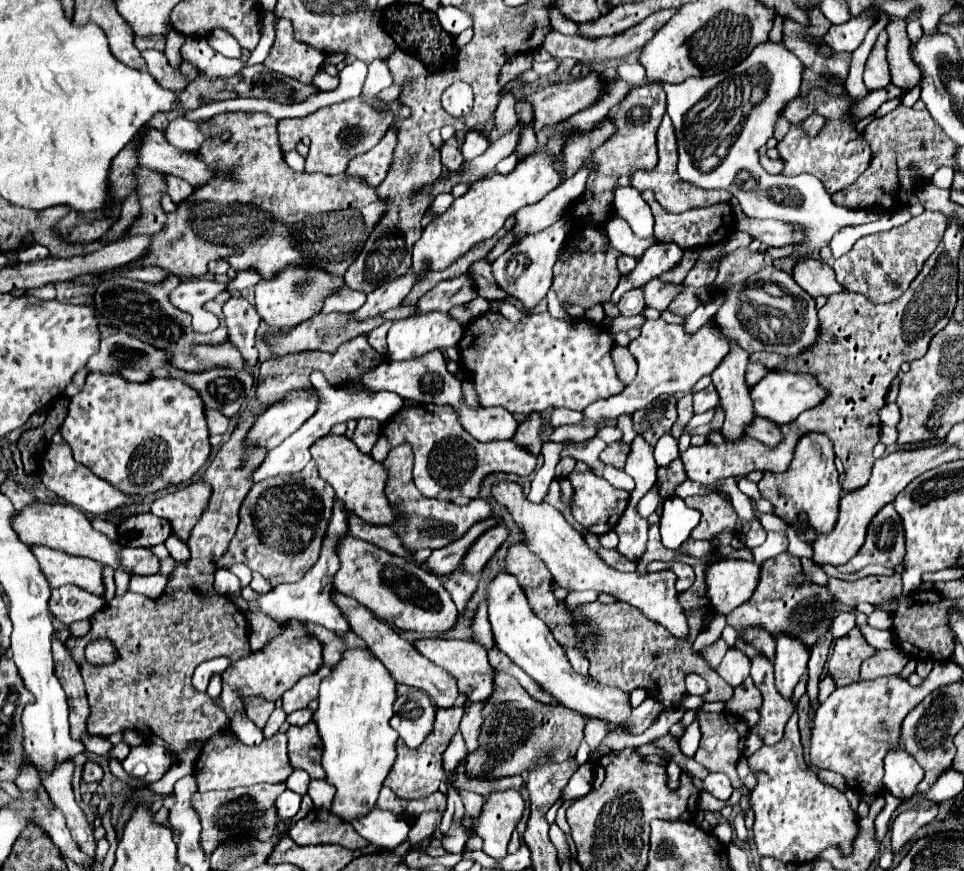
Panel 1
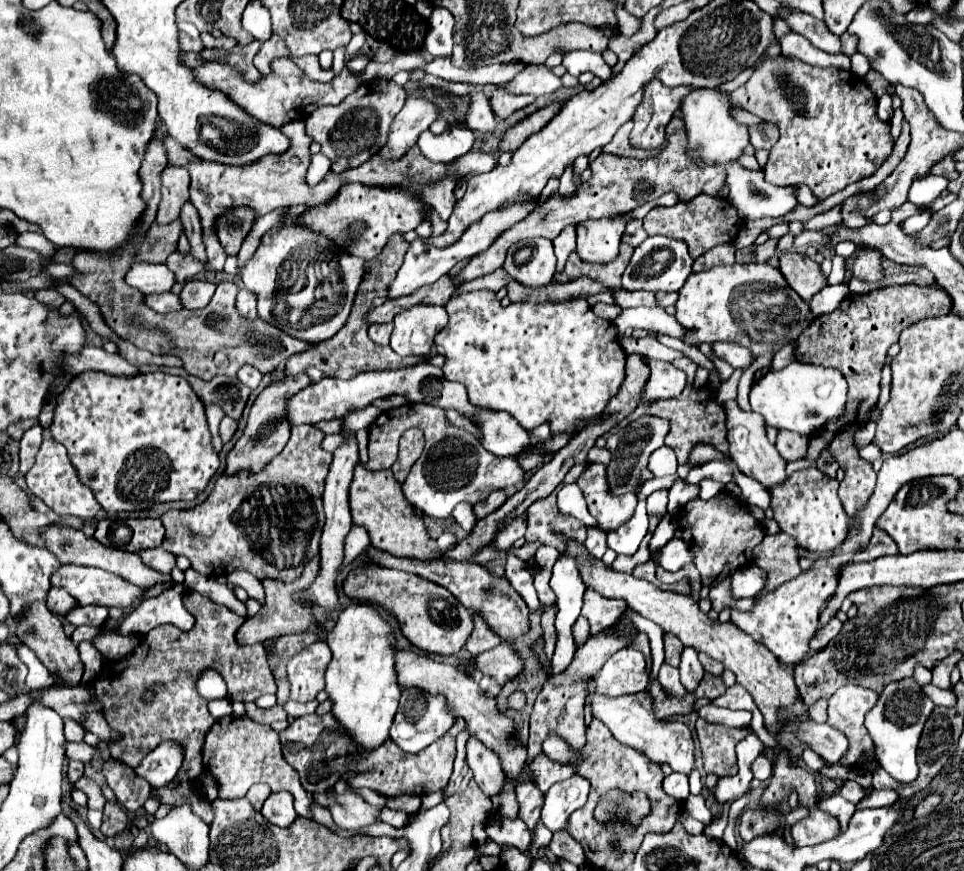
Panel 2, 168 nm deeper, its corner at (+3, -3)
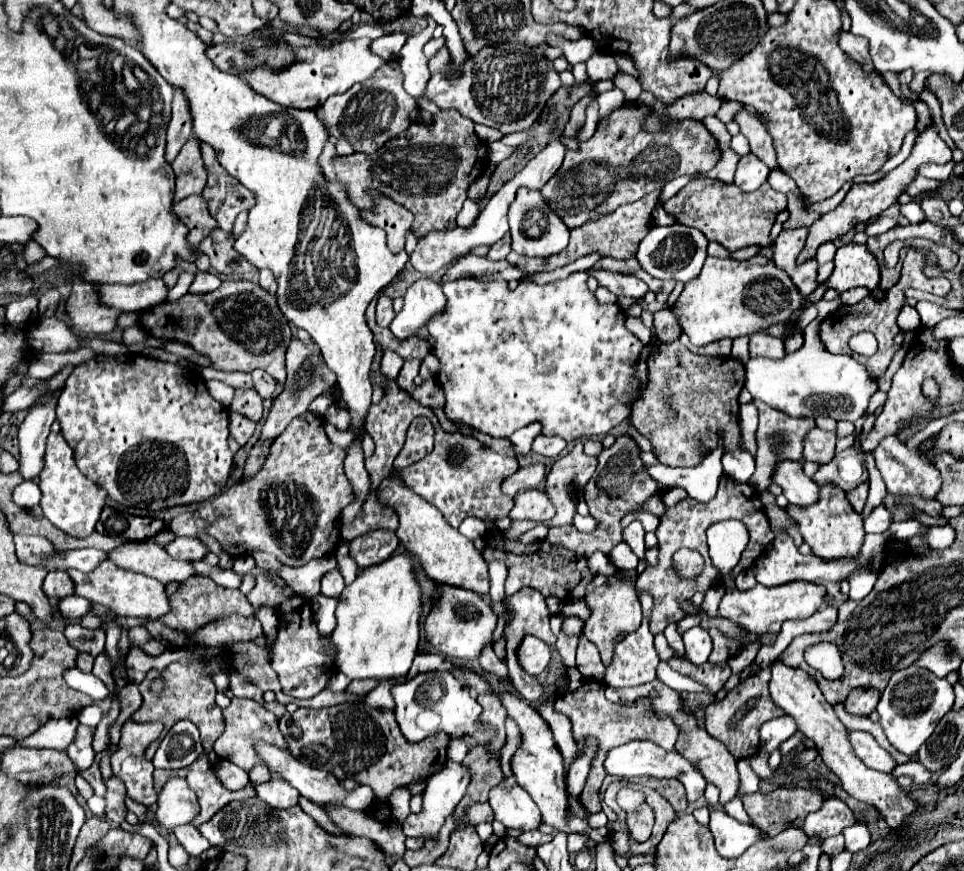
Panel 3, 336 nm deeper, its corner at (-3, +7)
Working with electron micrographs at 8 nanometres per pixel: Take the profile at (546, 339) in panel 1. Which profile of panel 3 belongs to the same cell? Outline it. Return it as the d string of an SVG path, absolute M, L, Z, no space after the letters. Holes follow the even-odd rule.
M574 272L566 280L558 280L558 282L544 284L544 286L538 286L538 284L532 284L532 282L522 282L522 284L518 284L518 288L514 292L508 290L504 280L482 282L482 280L474 280L474 278L460 278L460 280L454 280L454 282L446 282L446 284L442 284L442 290L444 290L444 296L448 300L448 306L442 314L434 316L428 322L426 328L436 340L432 352L442 362L436 380L440 382L440 386L446 392L446 408L444 410L446 410L448 420L462 420L462 422L466 422L466 424L470 424L470 426L474 426L474 428L490 434L490 436L496 436L496 438L504 438L504 436L508 438L518 428L522 428L530 422L542 422L542 434L560 436L566 442L572 442L580 436L608 434L614 426L618 426L624 418L630 416L630 408L626 404L632 400L634 390L638 388L638 382L632 376L634 374L632 366L638 360L644 344L624 328L626 314L622 312L622 308L618 304L602 306L596 300L596 296L586 286L586 272Z

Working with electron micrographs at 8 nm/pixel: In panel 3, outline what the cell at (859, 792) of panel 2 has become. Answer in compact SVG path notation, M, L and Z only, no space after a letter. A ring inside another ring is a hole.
M908 762L897 765L891 772L891 775L895 778L901 775L909 776L912 778L913 784L917 785L928 783L932 776L919 762Z

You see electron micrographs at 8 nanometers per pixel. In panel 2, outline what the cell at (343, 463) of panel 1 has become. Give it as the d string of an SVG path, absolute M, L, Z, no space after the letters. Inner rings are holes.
M358 464L358 470L354 470L354 482L350 486L350 510L354 524L368 530L374 548L398 558L412 558L422 562L442 560L442 550L438 550L436 540L428 534L424 520L406 502L402 488L390 470L370 472Z

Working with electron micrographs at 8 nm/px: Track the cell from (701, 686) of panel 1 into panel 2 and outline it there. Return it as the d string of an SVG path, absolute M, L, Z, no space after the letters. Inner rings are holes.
M684 648L682 650L682 660L680 660L680 676L682 676L682 684L686 690L696 690L702 676L704 676L704 668L698 660L698 652L694 648Z

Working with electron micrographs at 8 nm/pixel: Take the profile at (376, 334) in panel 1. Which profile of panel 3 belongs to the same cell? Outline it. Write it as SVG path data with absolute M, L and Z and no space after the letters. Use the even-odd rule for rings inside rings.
M382 294L378 298L378 306L376 306L376 322L382 326L382 328L388 328L390 322L394 320L396 312L392 308L392 298L388 294Z

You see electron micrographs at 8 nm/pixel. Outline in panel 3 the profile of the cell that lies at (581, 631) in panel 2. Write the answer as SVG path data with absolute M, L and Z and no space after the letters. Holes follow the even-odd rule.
M580 636L580 642L578 642L576 668L580 670L580 674L582 674L586 680L602 682L604 664L602 664L602 660L600 660L598 648L596 648L592 642L588 642L584 636Z

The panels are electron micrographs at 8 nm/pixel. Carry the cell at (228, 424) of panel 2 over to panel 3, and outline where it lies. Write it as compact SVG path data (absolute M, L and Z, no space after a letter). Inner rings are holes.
M230 410L230 416L228 416L228 428L230 428L230 436L240 444L244 446L248 442L248 438L252 436L254 432L254 426L252 420L248 420L246 416L240 416L238 412L232 412Z

